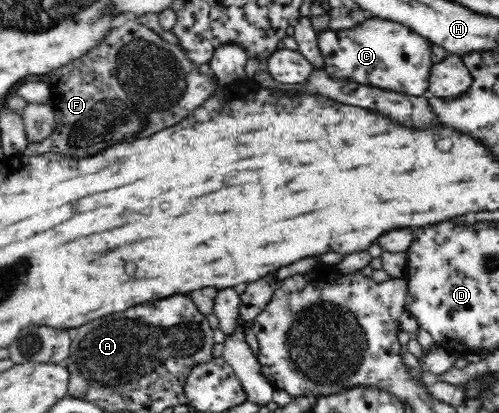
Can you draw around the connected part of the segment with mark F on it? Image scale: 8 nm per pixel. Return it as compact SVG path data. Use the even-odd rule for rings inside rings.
M132 19L120 20L113 28L109 28L109 32L99 40L97 46L81 54L81 58L73 58L71 62L55 69L47 76L47 82L51 86L49 103L53 106L55 128L41 141L30 142L21 153L26 157L57 152L65 156L85 158L97 154L99 150L111 148L113 144L133 142L143 134L151 136L181 122L215 95L218 89L214 74L201 73L198 65L189 60L186 53L175 44L165 41L161 34Z

